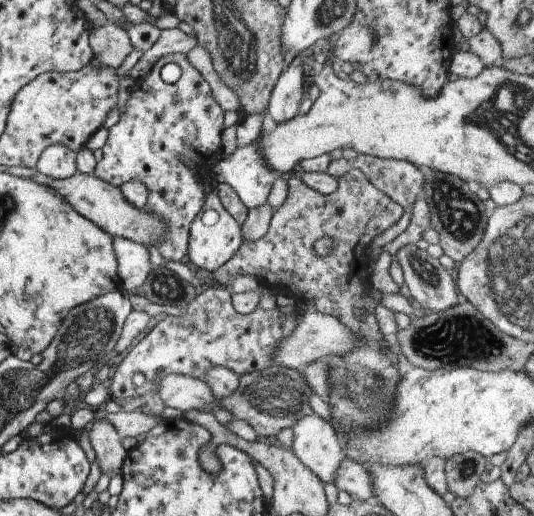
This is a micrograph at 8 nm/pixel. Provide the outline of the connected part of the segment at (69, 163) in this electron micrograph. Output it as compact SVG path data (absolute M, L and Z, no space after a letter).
M49 145L38 156L35 165L37 175L61 180L72 177L77 172L75 167L75 151L63 145Z

